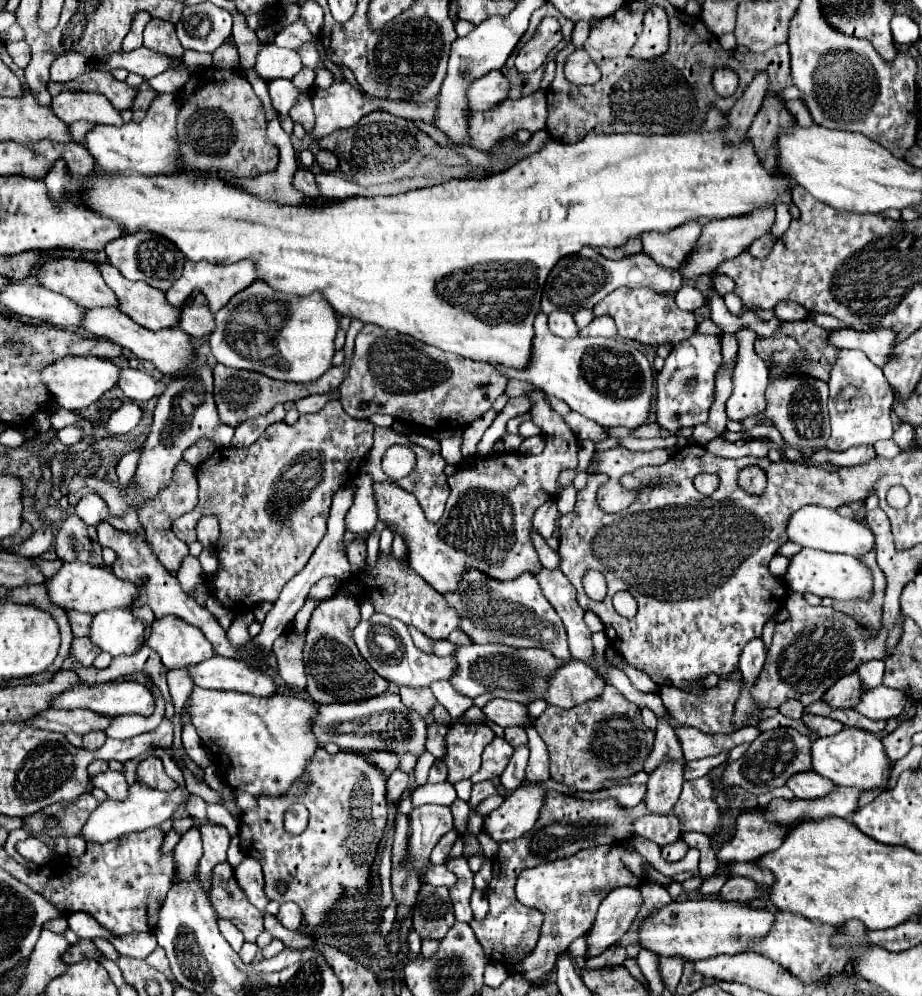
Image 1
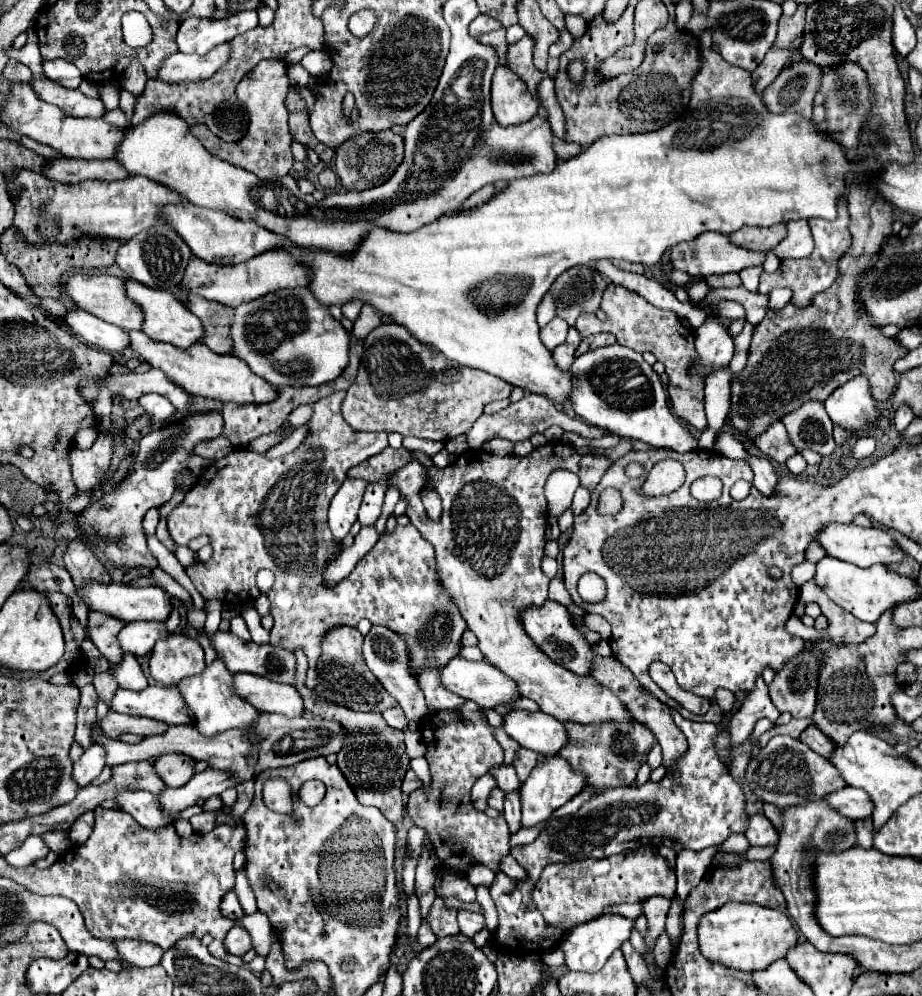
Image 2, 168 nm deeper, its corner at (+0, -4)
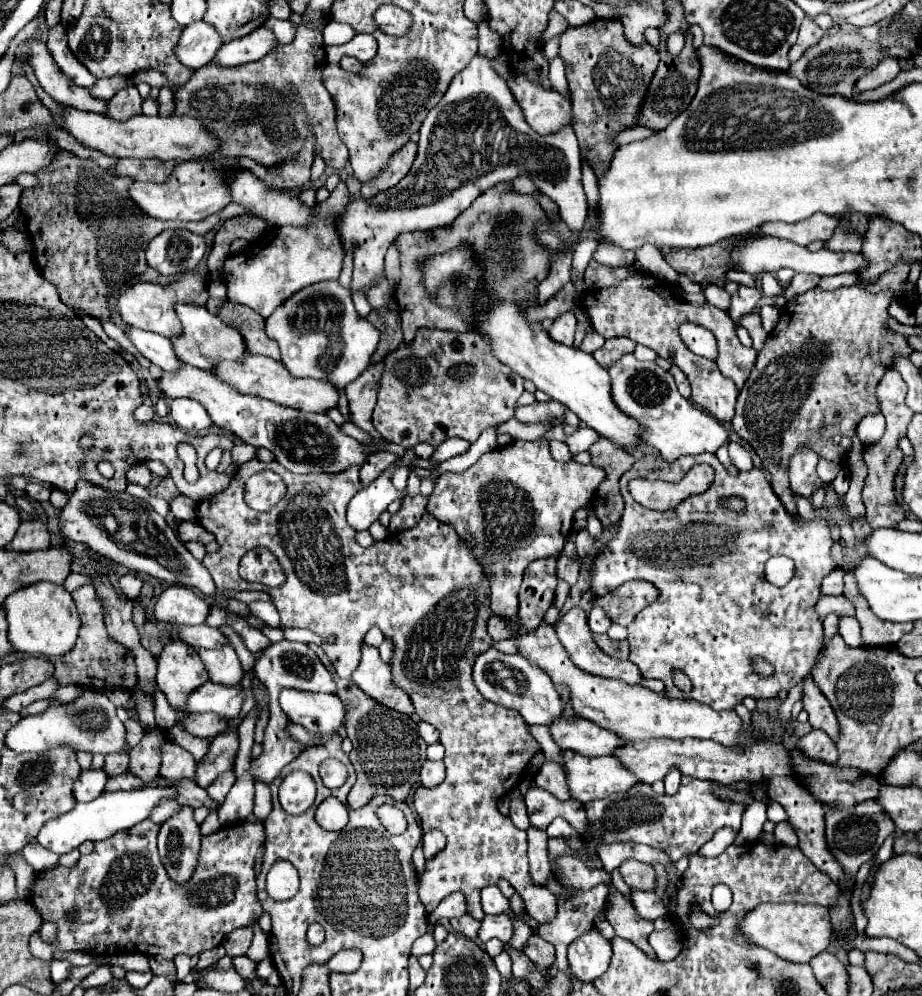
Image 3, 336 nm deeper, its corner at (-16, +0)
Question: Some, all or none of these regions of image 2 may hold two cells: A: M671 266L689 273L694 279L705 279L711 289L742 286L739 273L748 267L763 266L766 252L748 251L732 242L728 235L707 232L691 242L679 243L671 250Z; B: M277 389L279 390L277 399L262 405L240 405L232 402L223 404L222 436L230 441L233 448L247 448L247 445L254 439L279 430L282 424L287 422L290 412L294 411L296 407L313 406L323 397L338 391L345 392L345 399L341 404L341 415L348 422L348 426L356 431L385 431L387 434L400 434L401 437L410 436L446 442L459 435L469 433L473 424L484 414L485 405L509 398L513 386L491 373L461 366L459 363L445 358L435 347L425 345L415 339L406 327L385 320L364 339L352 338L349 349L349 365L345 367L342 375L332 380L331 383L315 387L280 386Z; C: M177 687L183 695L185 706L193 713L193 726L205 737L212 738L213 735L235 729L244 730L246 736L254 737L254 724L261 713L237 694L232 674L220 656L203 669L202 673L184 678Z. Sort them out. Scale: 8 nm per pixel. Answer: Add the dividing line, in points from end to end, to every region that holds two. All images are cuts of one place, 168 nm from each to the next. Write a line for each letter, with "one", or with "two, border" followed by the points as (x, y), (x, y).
A: two, border (738, 274), (736, 272), (710, 274), (704, 278)
B: two, border (363, 339), (362, 354), (355, 378), (345, 392)
C: one

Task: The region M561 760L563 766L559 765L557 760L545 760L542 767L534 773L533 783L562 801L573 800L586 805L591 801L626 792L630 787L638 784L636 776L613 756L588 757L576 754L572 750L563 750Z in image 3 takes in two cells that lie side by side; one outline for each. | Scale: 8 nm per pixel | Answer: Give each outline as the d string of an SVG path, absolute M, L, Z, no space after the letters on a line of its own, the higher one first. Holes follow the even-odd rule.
M563 750L561 755L563 760L563 770L568 787L569 800L580 802L584 805L598 799L626 792L633 785L638 784L638 780L633 773L624 768L618 759L613 756L588 757L576 754L572 750Z
M545 760L542 767L534 773L533 783L562 801L569 800L563 766L557 760Z

